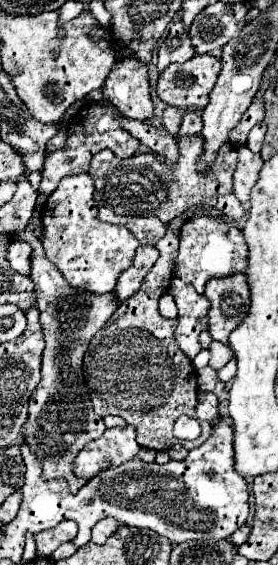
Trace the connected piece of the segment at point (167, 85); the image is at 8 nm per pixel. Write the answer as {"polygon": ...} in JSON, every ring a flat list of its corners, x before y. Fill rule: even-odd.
{"polygon":[[204,54,194,56,184,64,168,66,156,84,158,98,174,108,196,104,204,108,220,72,220,60]]}

